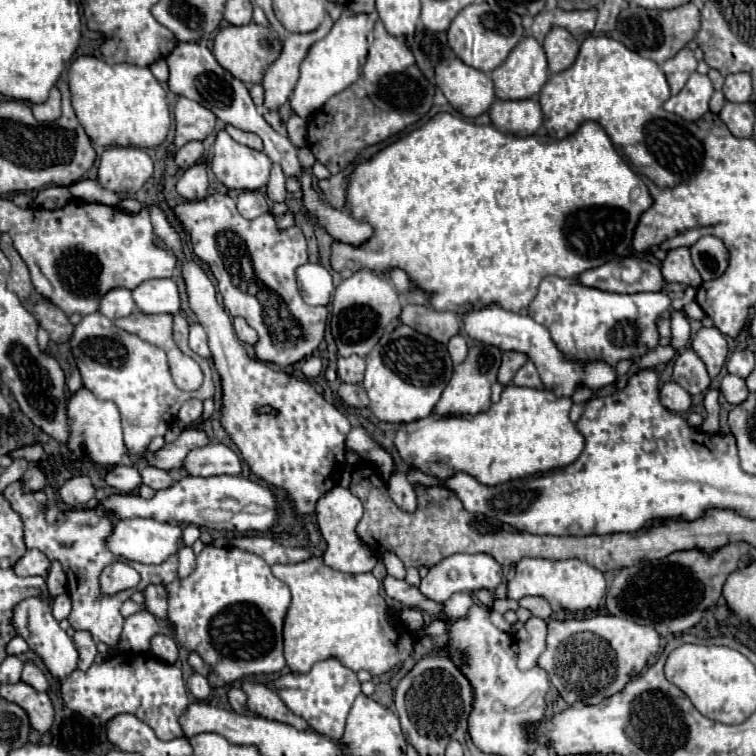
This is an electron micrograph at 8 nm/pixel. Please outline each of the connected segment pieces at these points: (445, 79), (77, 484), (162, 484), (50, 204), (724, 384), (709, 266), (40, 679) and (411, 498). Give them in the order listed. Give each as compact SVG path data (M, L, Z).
M449 58L437 64L435 80L449 104L467 118L487 112L495 100L491 76L463 64L459 58Z
M75 476L61 486L59 494L61 500L69 504L69 508L81 508L95 496L95 488L87 476Z
M141 466L141 478L143 478L143 484L151 486L153 490L163 490L163 488L173 486L171 474L155 466Z
M49 186L49 188L43 188L37 192L33 204L39 206L39 208L45 208L45 210L57 210L61 206L65 206L69 200L71 200L71 192L69 188L65 186Z
M727 374L721 380L721 392L723 392L725 400L729 404L733 404L733 406L741 404L747 398L747 394L749 394L749 390L745 386L745 380L741 376L733 376L733 374Z
M703 236L689 250L693 266L697 268L703 280L715 280L727 270L729 252L719 238Z
M25 660L25 666L23 666L23 674L21 674L21 680L31 684L35 690L39 692L45 692L49 686L47 686L47 678L43 674L41 668L37 668L31 660Z
M395 472L389 482L387 482L387 490L389 490L389 496L393 498L393 502L405 510L405 512L415 512L417 508L417 492L415 488L409 484L409 480L405 478L405 474L399 474Z

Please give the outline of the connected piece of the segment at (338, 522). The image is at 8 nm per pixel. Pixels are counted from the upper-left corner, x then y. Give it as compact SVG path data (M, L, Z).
M335 486L329 490L319 502L317 502L317 524L321 528L323 538L327 540L327 550L323 554L323 560L329 568L339 570L339 572L349 572L349 574L361 574L361 572L371 572L373 566L377 564L377 556L373 556L371 548L359 540L355 526L357 520L363 516L363 506L361 500L351 494L351 490Z

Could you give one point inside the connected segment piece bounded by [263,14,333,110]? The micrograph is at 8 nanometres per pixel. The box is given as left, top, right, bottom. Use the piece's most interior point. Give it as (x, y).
(280, 79)

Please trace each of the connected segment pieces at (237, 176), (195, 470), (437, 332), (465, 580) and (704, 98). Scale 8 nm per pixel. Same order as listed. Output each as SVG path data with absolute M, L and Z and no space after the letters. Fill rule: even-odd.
M221 130L213 144L211 170L227 188L259 190L267 186L271 160L259 150L237 144L225 130Z
M209 442L207 446L193 448L185 460L183 468L191 476L217 476L217 474L241 474L239 456L225 444Z
M403 306L401 322L421 334L431 336L441 344L447 344L455 334L459 334L459 320L453 312L435 312L427 306Z
M453 554L429 568L429 574L421 580L419 590L435 602L445 602L455 592L475 592L481 588L495 590L501 582L503 582L501 564L497 564L493 556L489 554Z
M693 72L685 84L685 88L677 94L677 96L671 96L667 102L665 102L665 110L667 112L673 112L677 116L681 116L683 120L699 120L707 110L709 110L709 98L713 94L713 86L711 86L711 80L709 76L705 74L699 74L699 72Z

